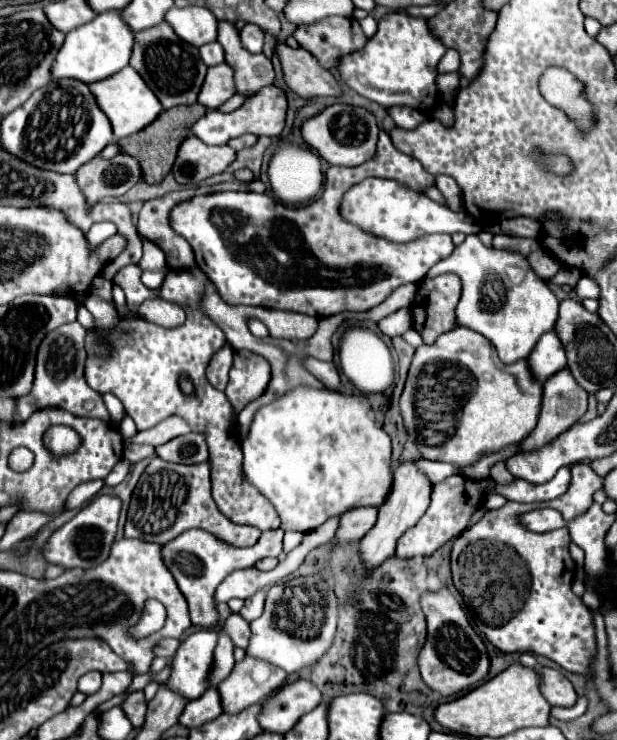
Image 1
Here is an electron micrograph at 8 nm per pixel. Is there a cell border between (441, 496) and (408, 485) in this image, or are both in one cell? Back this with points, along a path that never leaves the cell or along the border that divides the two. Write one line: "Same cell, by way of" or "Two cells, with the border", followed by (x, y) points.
Two cells, with the border (395, 556), (398, 539), (403, 537), (406, 531), (414, 527), (428, 510), (431, 503), (433, 484)

